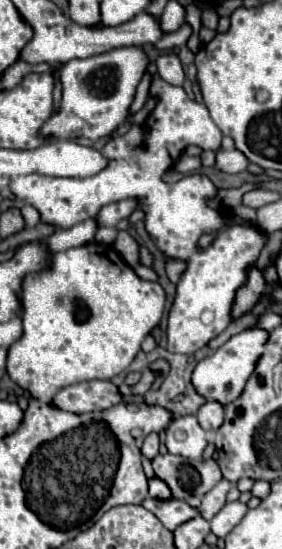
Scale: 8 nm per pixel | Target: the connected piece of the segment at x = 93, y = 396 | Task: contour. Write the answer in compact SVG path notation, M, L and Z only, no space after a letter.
M90 380L90 382L80 382L62 388L54 400L52 406L82 414L82 412L92 412L92 410L104 410L110 406L116 406L122 400L118 388L108 382L108 380Z

